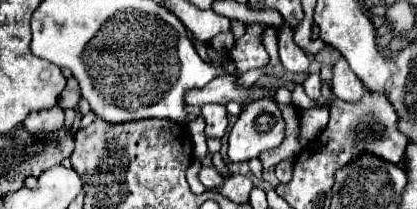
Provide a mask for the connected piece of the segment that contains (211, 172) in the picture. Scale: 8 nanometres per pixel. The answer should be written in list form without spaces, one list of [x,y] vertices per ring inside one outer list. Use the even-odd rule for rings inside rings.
[[[202,167],[198,177],[200,177],[200,181],[202,181],[202,185],[206,189],[216,189],[216,187],[220,187],[224,183],[224,177],[218,173],[216,167]]]

